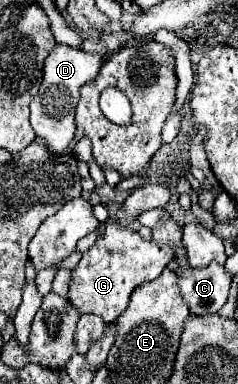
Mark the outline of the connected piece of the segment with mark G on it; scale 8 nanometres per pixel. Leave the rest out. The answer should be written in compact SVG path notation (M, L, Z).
M110 214L104 222L104 232L94 246L82 254L82 260L72 270L68 300L82 314L96 314L110 324L122 314L122 310L126 310L134 288L158 278L170 260L174 260L172 246L146 238L130 238L130 228L122 226L116 216Z

